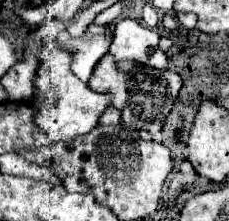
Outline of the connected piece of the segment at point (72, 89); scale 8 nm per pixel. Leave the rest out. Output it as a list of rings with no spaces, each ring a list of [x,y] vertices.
[[[42,43],[40,47],[40,67],[36,71],[36,91],[32,99],[32,107],[36,111],[34,123],[40,127],[52,143],[60,143],[64,139],[74,139],[90,133],[106,107],[110,105],[108,93],[94,93],[86,83],[82,83],[70,69],[72,53],[58,43]]]

